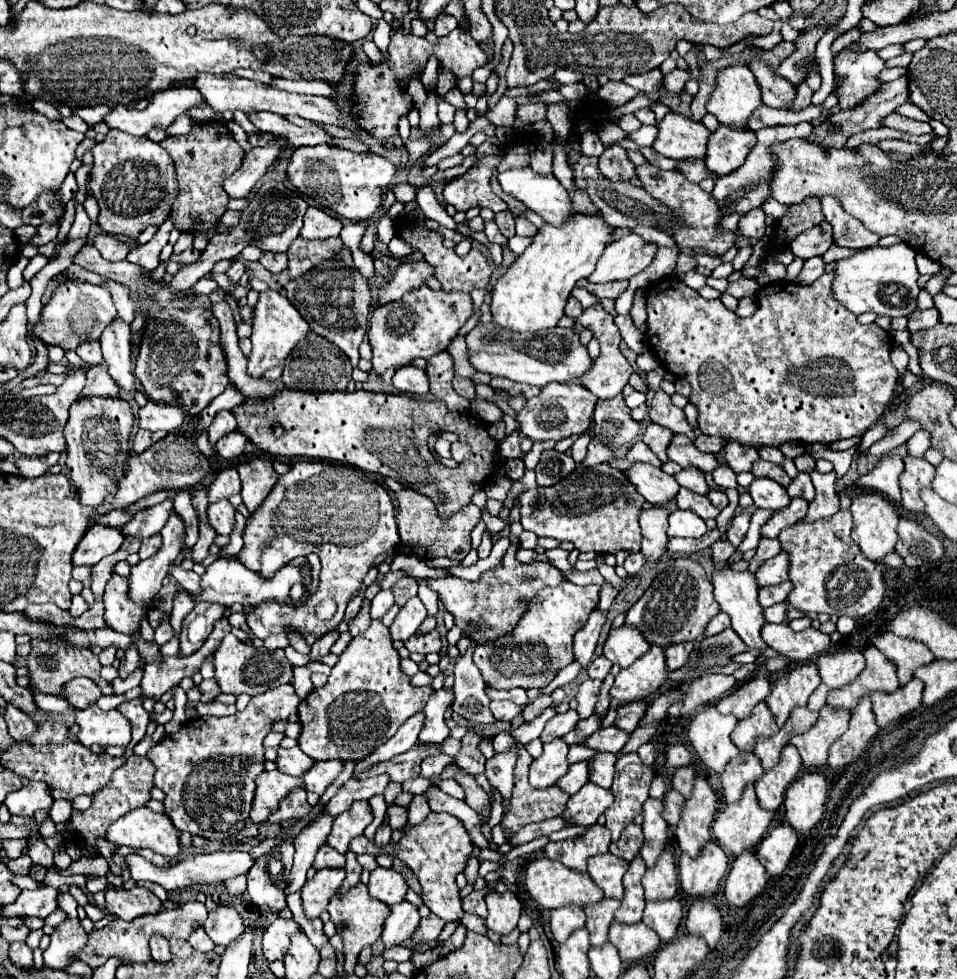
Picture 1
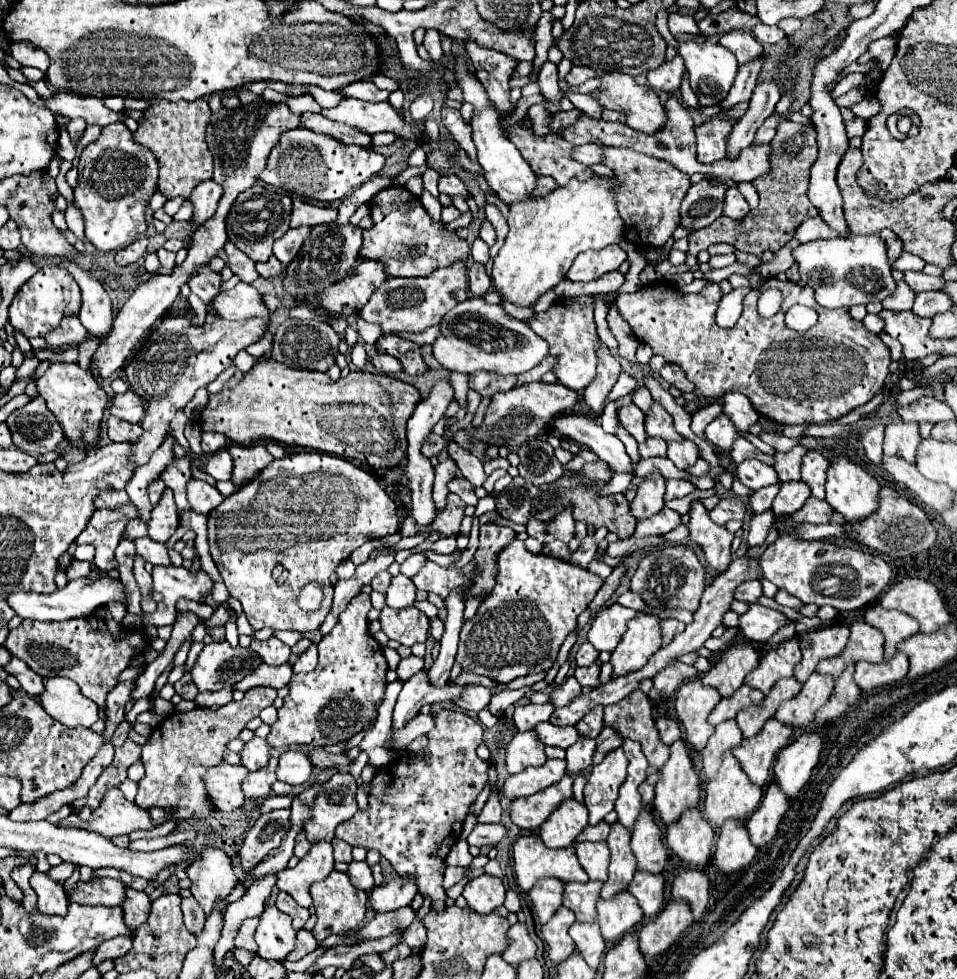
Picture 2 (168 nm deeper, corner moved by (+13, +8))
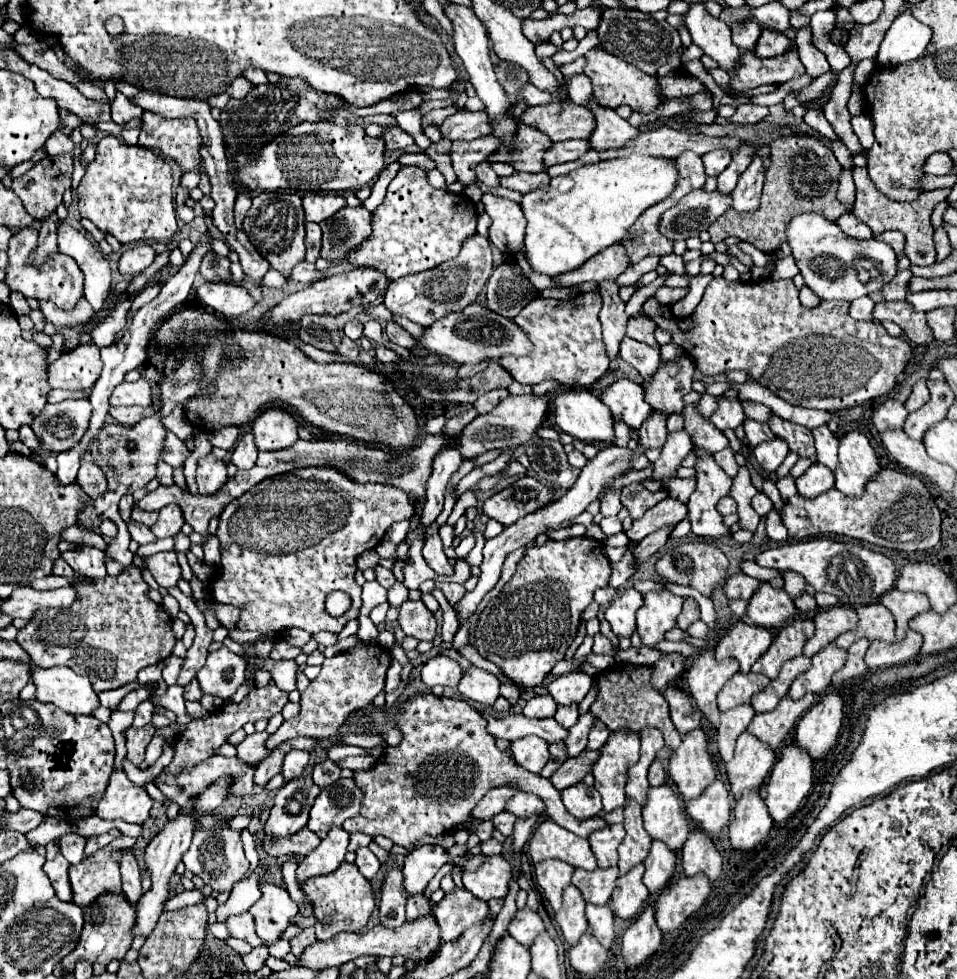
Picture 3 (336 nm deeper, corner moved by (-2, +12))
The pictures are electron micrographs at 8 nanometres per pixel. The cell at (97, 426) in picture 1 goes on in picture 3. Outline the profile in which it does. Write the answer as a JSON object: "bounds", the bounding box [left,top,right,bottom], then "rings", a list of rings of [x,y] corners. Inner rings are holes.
{"bounds":[49,342,101,390],"rings":[[[87,342],[49,366],[49,384],[59,390],[89,390],[97,384],[101,370],[99,348]]]}

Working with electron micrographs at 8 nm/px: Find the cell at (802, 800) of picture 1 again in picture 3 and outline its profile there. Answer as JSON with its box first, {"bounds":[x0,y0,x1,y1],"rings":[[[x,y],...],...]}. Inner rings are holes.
{"bounds":[795,692,843,762],"rings":[[[829,692],[799,720],[795,728],[795,744],[799,744],[813,762],[823,760],[837,742],[841,720],[843,700],[837,692]]]}

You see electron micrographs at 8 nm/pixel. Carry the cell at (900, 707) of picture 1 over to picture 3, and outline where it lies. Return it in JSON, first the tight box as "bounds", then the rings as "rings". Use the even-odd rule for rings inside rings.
{"bounds":[865,630,921,670],"rings":[[[909,630],[903,642],[893,642],[893,644],[887,644],[881,640],[871,642],[867,656],[865,656],[865,664],[869,670],[899,666],[899,664],[905,664],[905,662],[917,658],[919,650],[921,650],[921,636],[913,630]]]}

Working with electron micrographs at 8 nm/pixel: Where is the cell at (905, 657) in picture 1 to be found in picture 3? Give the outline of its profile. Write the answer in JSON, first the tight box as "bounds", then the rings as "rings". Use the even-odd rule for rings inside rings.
{"bounds":[881,588,931,640],"rings":[[[891,588],[887,594],[883,594],[881,602],[895,618],[897,640],[903,640],[903,636],[907,634],[911,618],[915,618],[919,612],[927,612],[931,608],[927,596],[917,594],[917,592],[899,592],[897,588]]]}

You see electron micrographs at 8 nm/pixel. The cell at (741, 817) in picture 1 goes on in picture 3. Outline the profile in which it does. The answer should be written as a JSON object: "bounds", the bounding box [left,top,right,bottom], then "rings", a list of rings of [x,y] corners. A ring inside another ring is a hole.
{"bounds":[725,732,775,800],"rings":[[[743,732],[737,738],[733,760],[725,766],[733,798],[739,800],[745,790],[759,790],[771,774],[773,764],[775,752],[749,732]]]}

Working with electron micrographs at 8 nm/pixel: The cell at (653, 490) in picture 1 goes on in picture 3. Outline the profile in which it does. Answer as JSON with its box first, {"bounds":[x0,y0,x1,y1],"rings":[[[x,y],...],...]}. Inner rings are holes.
{"bounds":[553,390,615,442],"rings":[[[569,390],[553,398],[557,426],[583,442],[615,442],[611,410],[589,390]]]}

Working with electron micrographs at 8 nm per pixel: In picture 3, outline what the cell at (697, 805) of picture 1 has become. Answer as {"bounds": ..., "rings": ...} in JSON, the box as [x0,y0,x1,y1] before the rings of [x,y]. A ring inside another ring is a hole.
{"bounds":[669,728,715,800],"rings":[[[701,728],[683,736],[681,746],[669,758],[669,778],[677,784],[681,798],[695,800],[715,780],[715,764],[707,752],[707,738]]]}

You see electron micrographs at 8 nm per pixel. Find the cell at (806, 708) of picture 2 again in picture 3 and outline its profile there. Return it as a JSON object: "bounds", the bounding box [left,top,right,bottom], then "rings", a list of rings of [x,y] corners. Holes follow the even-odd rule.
{"bounds":[789,642,847,700],"rings":[[[833,642],[827,648],[823,648],[819,654],[815,654],[811,662],[813,662],[811,670],[807,670],[803,676],[795,678],[791,684],[789,696],[793,700],[801,700],[807,692],[811,692],[815,696],[825,694],[831,686],[833,674],[839,668],[843,668],[843,664],[847,662],[847,654],[845,654],[845,650],[837,648]]]}

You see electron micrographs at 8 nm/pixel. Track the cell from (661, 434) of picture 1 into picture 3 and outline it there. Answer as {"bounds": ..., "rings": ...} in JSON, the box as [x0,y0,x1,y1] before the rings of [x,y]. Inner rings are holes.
{"bounds":[599,380,653,428],"rings":[[[617,380],[599,398],[611,408],[613,418],[623,418],[629,428],[639,428],[653,412],[645,402],[643,386],[631,380]]]}

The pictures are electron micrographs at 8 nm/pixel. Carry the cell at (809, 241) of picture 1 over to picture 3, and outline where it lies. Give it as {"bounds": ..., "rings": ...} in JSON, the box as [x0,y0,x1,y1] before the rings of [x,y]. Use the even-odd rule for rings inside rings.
{"bounds":[835,214,873,238],"rings":[[[843,214],[841,218],[835,220],[835,224],[839,224],[839,228],[847,234],[847,236],[853,236],[853,238],[873,238],[871,230],[867,224],[859,222],[853,214]]]}

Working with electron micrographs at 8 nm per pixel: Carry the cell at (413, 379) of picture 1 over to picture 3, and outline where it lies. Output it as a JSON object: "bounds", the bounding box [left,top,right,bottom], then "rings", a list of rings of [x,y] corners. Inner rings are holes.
{"bounds":[375,346,399,364],"rings":[[[377,346],[375,348],[375,356],[383,364],[395,364],[395,362],[399,362],[399,354],[395,350],[391,350],[391,348],[385,348],[385,346]]]}

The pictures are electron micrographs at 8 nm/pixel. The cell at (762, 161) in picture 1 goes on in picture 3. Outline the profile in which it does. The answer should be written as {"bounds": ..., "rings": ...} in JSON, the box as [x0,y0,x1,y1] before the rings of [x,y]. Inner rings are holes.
{"bounds":[659,190,731,240],"rings":[[[695,190],[689,192],[677,206],[661,216],[659,228],[669,240],[687,240],[699,236],[701,230],[723,216],[731,208],[731,194],[721,194],[719,190]]]}

